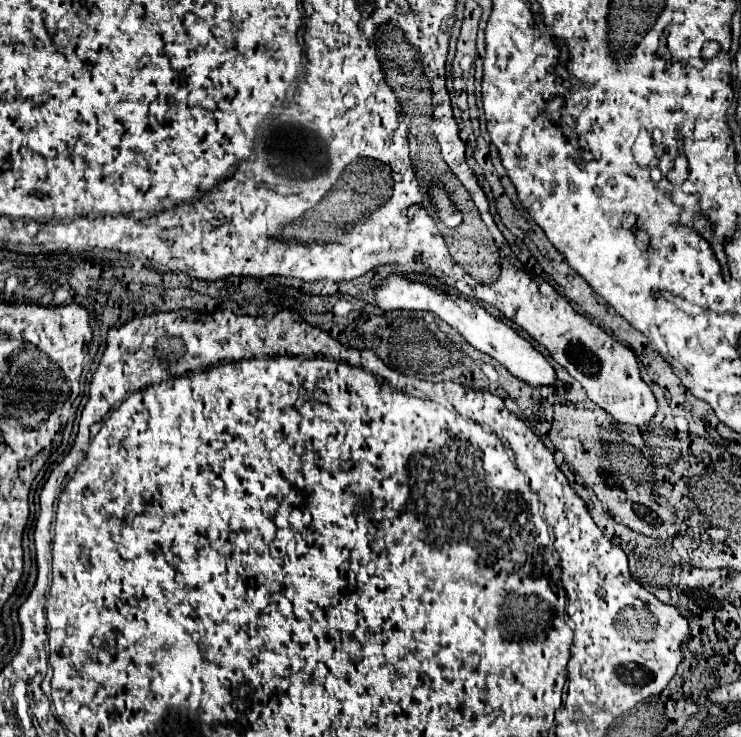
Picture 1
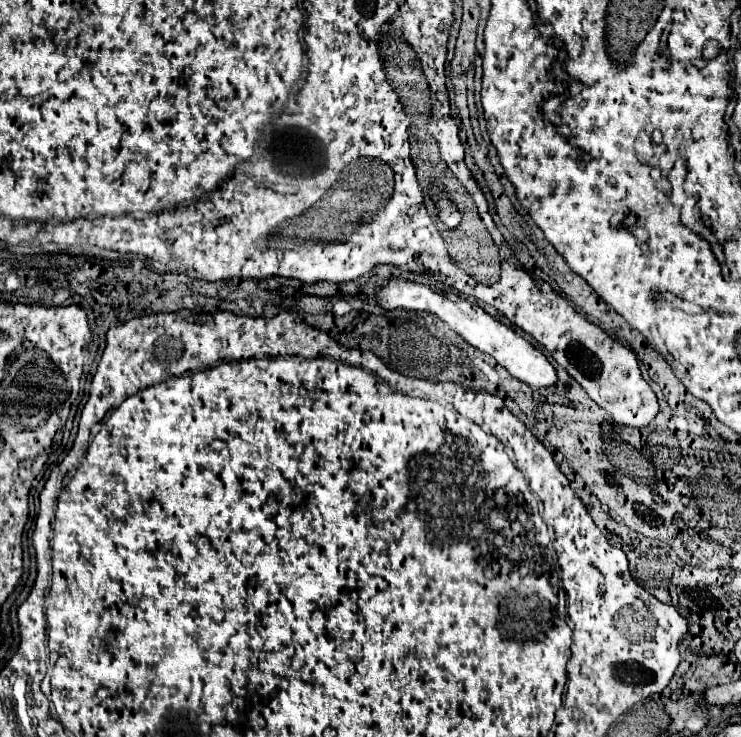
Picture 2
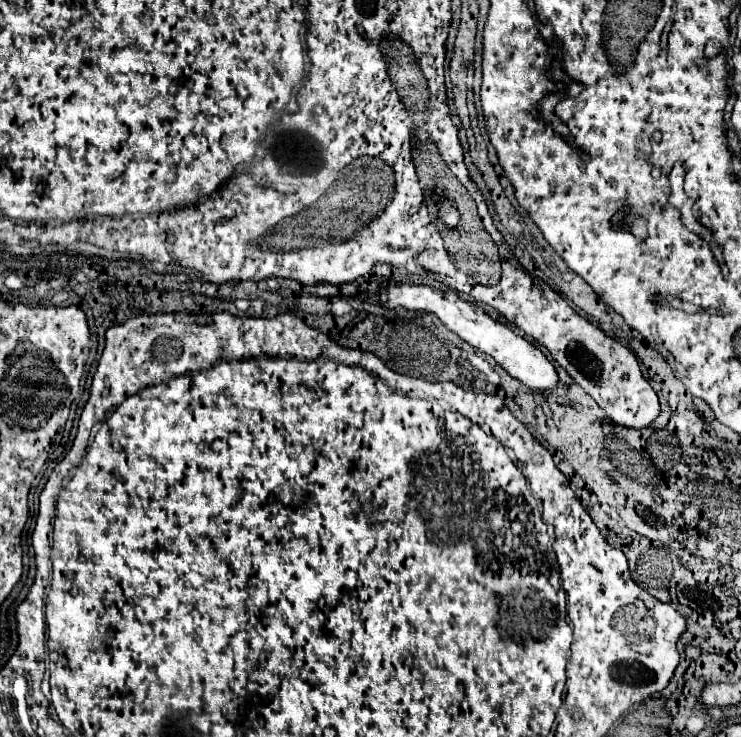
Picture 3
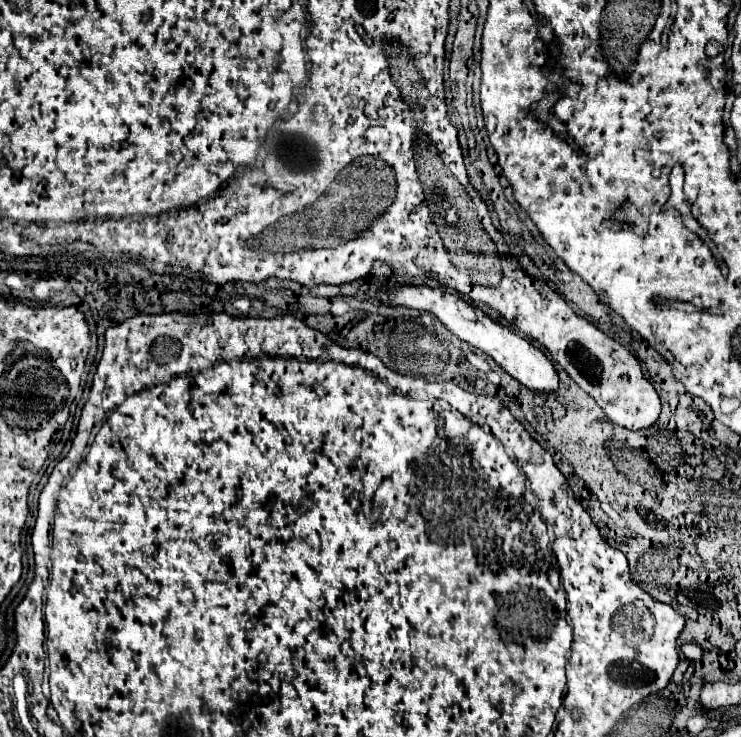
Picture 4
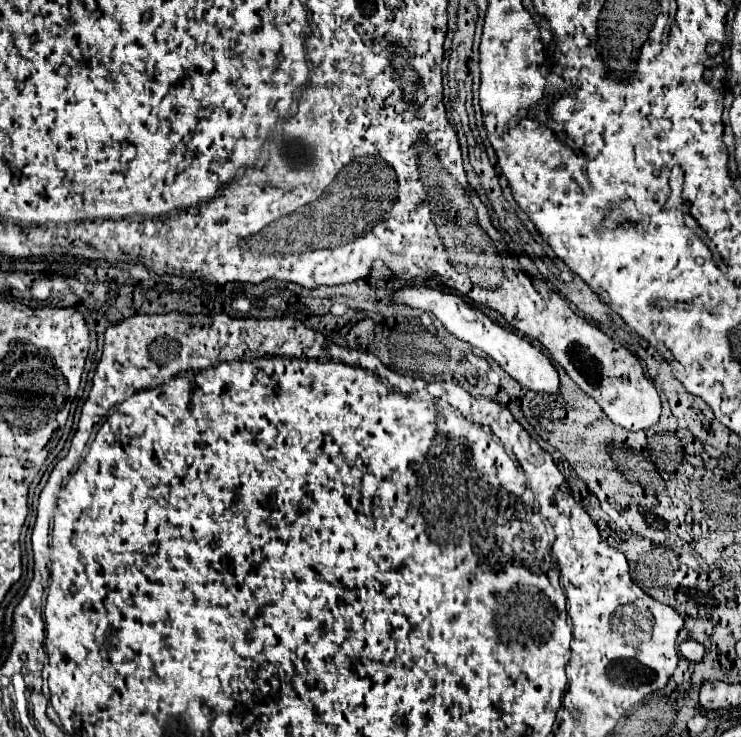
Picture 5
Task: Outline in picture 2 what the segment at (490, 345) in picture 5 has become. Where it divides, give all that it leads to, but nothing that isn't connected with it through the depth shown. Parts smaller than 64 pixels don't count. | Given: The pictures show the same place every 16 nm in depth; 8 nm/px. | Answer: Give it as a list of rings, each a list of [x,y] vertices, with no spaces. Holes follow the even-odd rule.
[[[390,278],[382,290],[378,290],[378,304],[386,310],[394,308],[406,308],[406,310],[424,310],[436,314],[442,322],[450,326],[458,336],[462,336],[470,346],[478,348],[484,354],[490,354],[502,368],[506,368],[514,378],[524,382],[526,386],[538,390],[538,388],[554,388],[558,382],[554,366],[548,362],[548,358],[534,348],[526,338],[516,334],[510,326],[494,320],[490,314],[486,314],[476,302],[464,300],[458,294],[444,294],[436,292],[430,286],[424,284],[412,284],[404,280]]]

